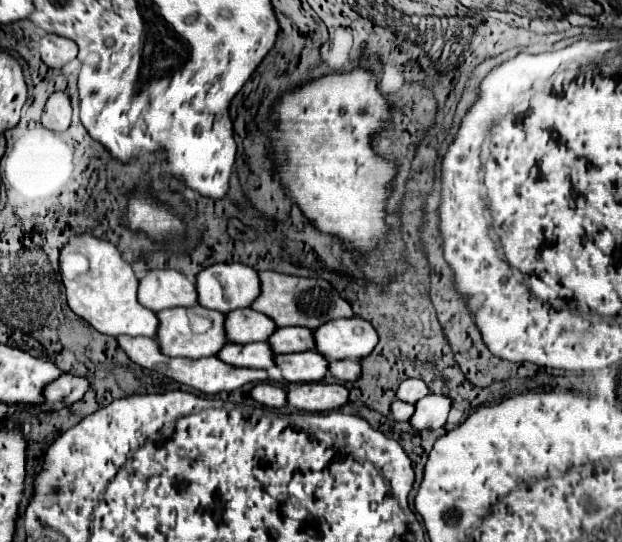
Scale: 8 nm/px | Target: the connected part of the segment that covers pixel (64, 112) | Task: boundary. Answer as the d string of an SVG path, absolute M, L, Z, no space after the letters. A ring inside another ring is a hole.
M54 92L48 98L46 110L42 114L44 128L48 128L52 132L64 132L70 126L70 118L72 118L70 98L64 92Z

